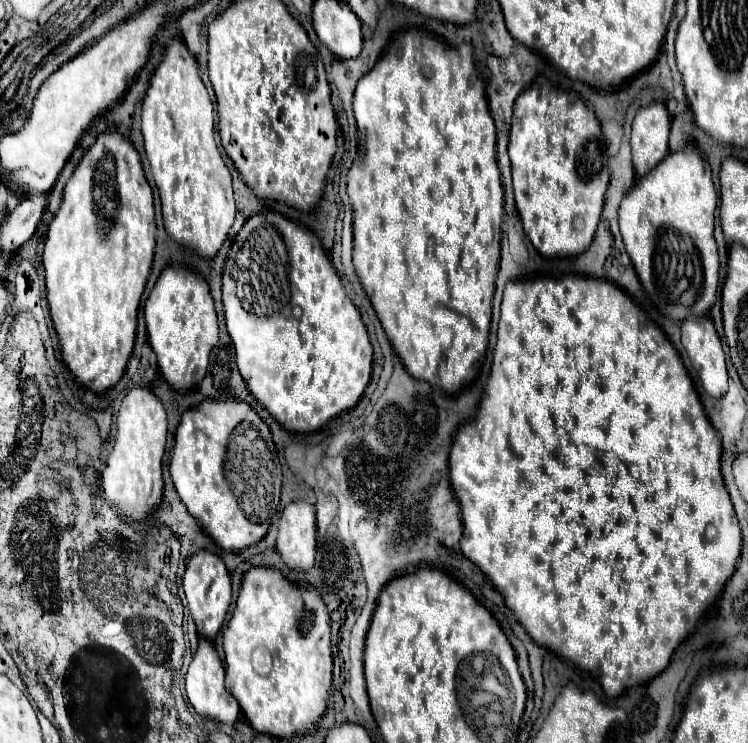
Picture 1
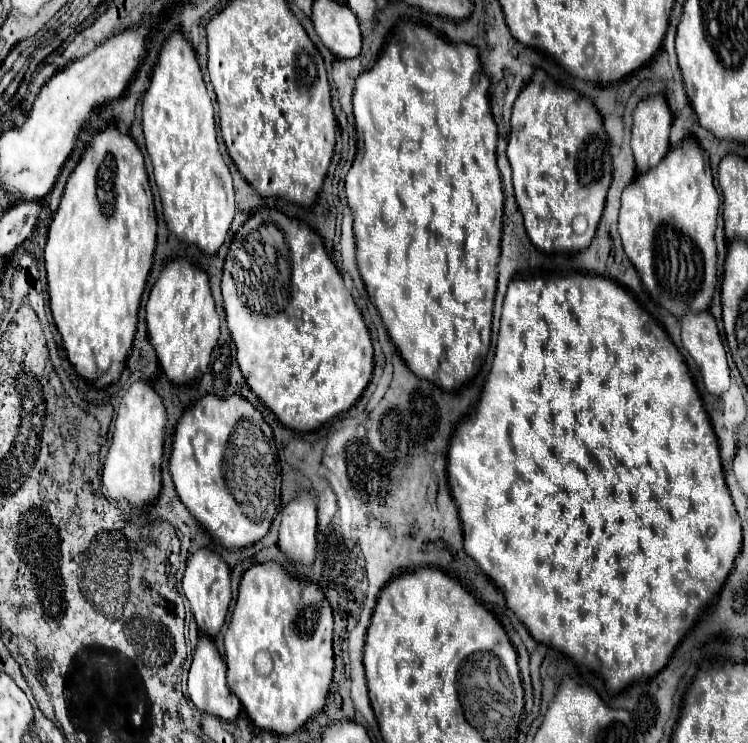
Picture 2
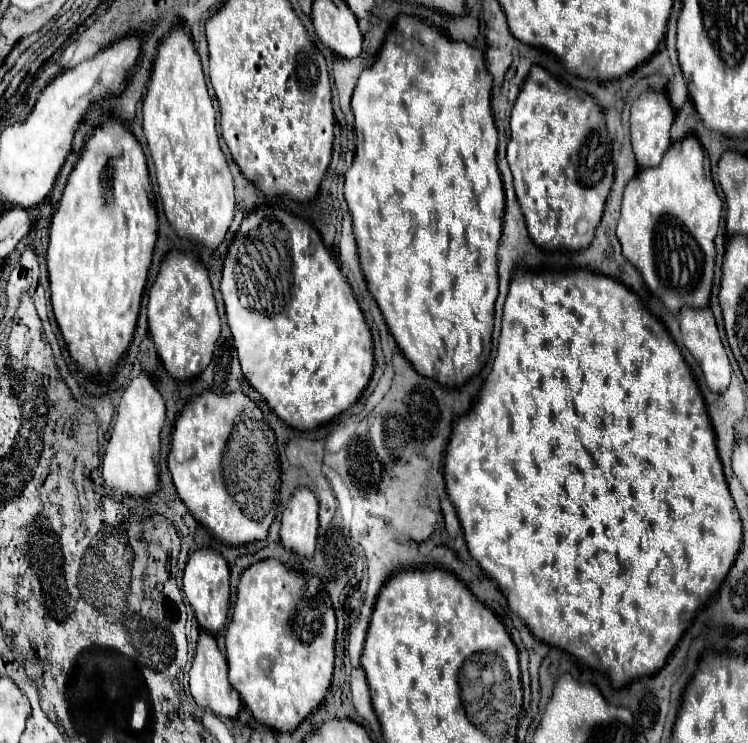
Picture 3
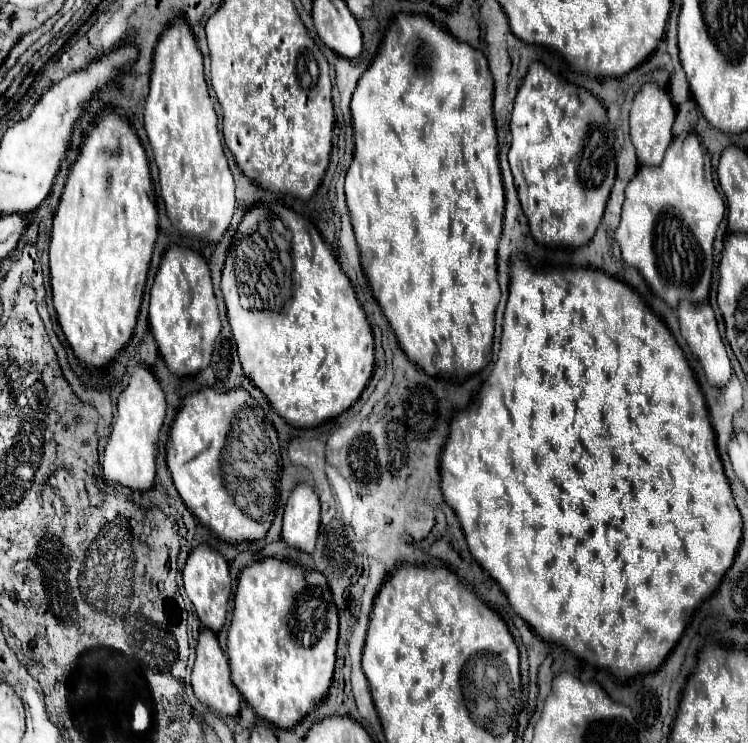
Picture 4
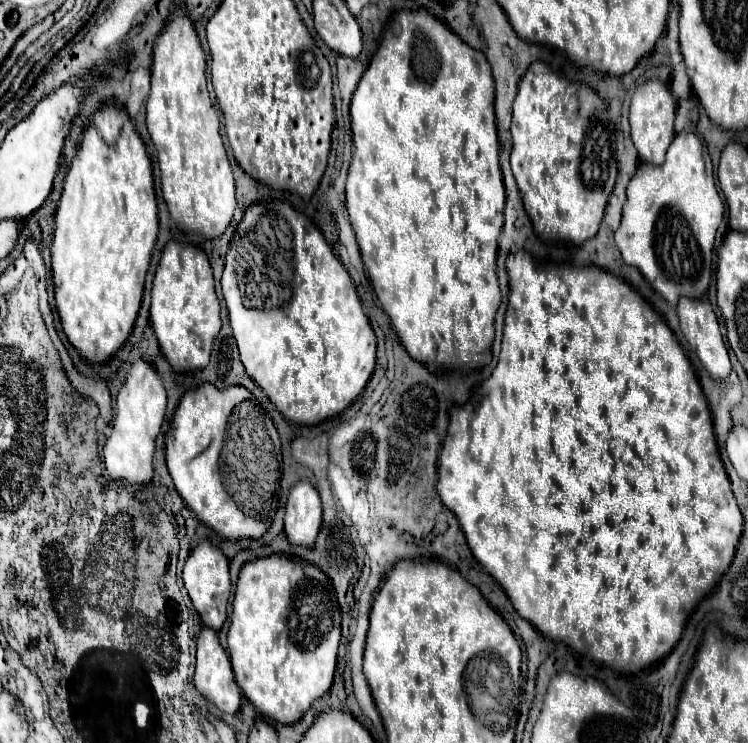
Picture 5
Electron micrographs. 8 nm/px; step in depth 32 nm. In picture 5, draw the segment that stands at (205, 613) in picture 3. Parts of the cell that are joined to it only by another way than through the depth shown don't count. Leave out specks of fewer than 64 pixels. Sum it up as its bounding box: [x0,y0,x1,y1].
[184,540,230,630]

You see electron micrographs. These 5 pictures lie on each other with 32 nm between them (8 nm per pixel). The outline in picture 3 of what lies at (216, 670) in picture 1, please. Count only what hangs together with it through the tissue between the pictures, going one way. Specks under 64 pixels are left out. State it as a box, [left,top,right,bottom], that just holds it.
[190,632,240,718]

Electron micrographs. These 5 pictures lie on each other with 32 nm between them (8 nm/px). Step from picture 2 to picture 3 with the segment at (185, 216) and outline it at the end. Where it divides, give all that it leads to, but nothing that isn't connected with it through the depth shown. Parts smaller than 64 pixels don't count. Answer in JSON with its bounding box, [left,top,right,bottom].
[142,28,236,250]

